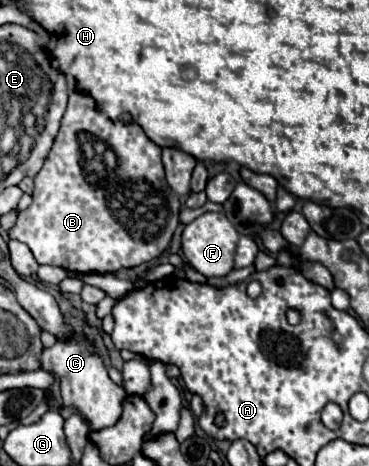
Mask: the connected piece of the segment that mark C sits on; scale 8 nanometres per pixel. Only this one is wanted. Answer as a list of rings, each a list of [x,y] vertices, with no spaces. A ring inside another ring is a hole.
[[[75,332],[71,338],[57,340],[51,348],[45,348],[41,354],[41,368],[55,372],[60,380],[63,407],[77,408],[77,412],[91,422],[91,430],[113,426],[121,418],[121,402],[125,400],[127,392],[109,378],[103,358],[95,352],[93,342],[85,334]]]

